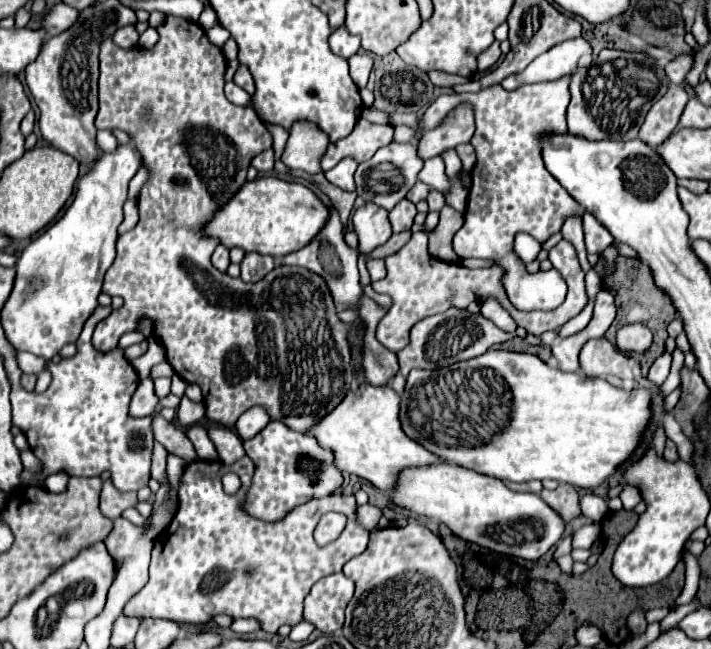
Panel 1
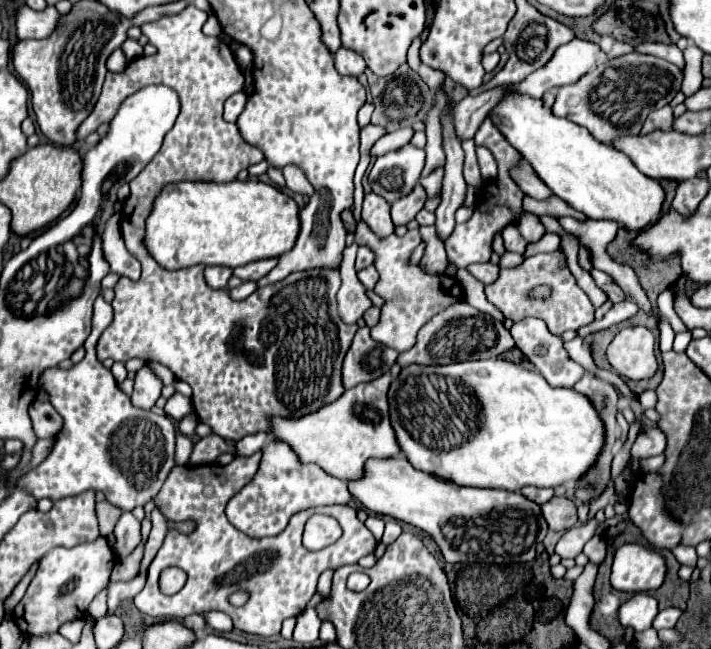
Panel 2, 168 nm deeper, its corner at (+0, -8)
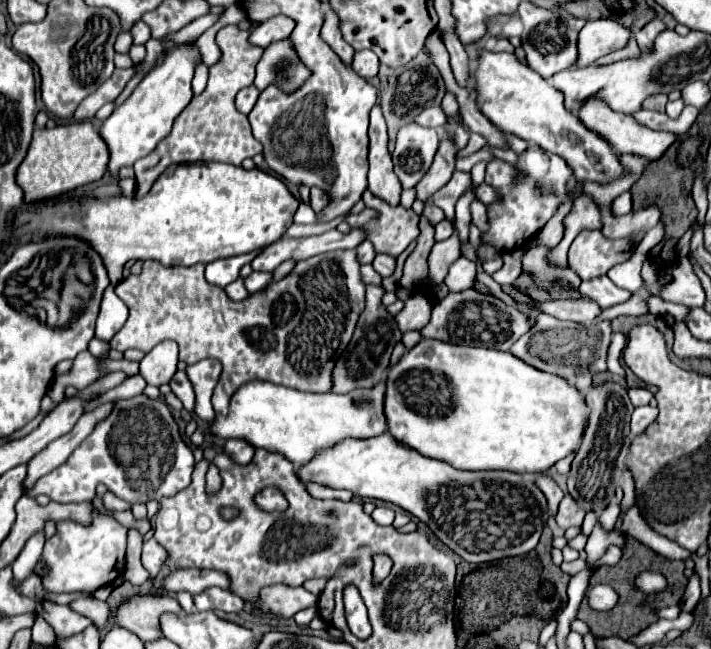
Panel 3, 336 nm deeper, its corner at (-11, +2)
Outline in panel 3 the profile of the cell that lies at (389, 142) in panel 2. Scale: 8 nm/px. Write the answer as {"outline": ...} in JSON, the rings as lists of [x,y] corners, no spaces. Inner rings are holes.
{"outline":[[[431,106],[431,108],[425,108],[419,114],[419,118],[415,118],[415,122],[423,124],[425,128],[441,128],[443,124],[447,124],[447,116],[441,110],[441,106]]]}

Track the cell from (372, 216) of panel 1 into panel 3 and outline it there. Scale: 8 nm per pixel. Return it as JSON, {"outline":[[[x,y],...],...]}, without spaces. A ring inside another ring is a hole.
{"outline":[[[379,104],[371,110],[369,126],[369,190],[389,204],[397,204],[401,196],[401,184],[393,172],[391,154],[387,150],[387,124]]]}

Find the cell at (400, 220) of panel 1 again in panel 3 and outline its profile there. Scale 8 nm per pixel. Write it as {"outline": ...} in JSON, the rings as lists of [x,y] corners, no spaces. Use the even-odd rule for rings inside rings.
{"outline":[[[443,132],[441,142],[439,142],[439,150],[435,154],[435,160],[433,160],[429,172],[415,186],[417,188],[417,198],[421,202],[431,198],[443,184],[447,184],[447,180],[451,180],[451,174],[455,170],[455,158],[457,158],[455,140],[449,132]]]}

